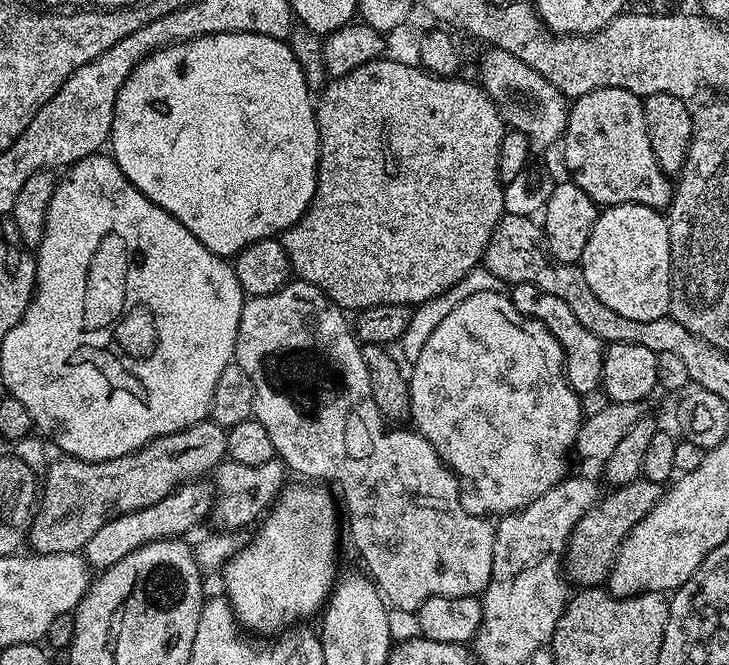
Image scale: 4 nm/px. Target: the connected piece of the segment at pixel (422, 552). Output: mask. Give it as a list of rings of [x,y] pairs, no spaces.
[[[296,278],[287,284],[283,284],[280,289],[278,289],[274,294],[266,294],[265,296],[253,296],[251,298],[245,299],[244,309],[242,310],[242,318],[238,322],[238,334],[236,335],[236,354],[234,357],[234,362],[238,366],[242,366],[242,370],[246,370],[246,374],[250,374],[250,382],[254,382],[254,394],[256,395],[256,411],[254,413],[254,419],[258,422],[262,422],[262,426],[266,426],[266,430],[270,434],[270,442],[274,442],[274,450],[276,451],[276,456],[283,460],[285,469],[297,472],[297,477],[300,478],[311,478],[316,482],[328,482],[324,480],[333,480],[336,484],[341,484],[344,487],[344,504],[346,507],[352,511],[352,517],[349,518],[348,524],[352,527],[352,544],[354,547],[360,551],[360,556],[364,559],[364,564],[368,569],[366,569],[367,575],[371,577],[377,588],[380,589],[385,601],[391,607],[401,608],[402,610],[410,610],[415,612],[417,608],[422,606],[422,602],[426,602],[426,598],[431,596],[475,596],[479,597],[483,593],[484,588],[490,582],[490,566],[494,562],[494,528],[490,523],[487,524],[487,519],[484,516],[476,516],[473,512],[468,512],[464,508],[464,502],[462,499],[462,484],[458,479],[455,472],[440,459],[438,453],[434,450],[432,443],[424,436],[421,436],[419,432],[415,430],[409,430],[409,432],[392,432],[389,436],[384,436],[384,427],[386,427],[386,421],[383,416],[381,416],[378,406],[374,402],[372,397],[372,387],[370,386],[370,374],[368,373],[368,367],[366,362],[363,360],[363,354],[361,352],[362,345],[359,340],[356,339],[353,329],[350,327],[350,320],[347,320],[345,309],[339,308],[338,305],[333,302],[324,292],[320,292],[312,284],[306,283],[304,280]]]

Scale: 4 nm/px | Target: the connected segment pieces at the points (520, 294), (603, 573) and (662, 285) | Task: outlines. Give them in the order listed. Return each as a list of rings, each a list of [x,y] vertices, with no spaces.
[[[514,284],[510,288],[510,299],[512,305],[521,314],[529,316],[531,320],[542,322],[546,326],[546,330],[550,330],[550,334],[554,334],[554,338],[564,351],[564,371],[568,377],[568,385],[575,392],[583,394],[601,387],[604,379],[606,345],[597,336],[590,334],[590,330],[586,330],[586,326],[582,326],[582,322],[578,322],[578,318],[574,318],[574,310],[570,310],[570,306],[566,306],[566,302],[562,302],[562,298],[557,298],[554,294],[546,294],[546,290],[533,284]]]
[[[643,478],[621,488],[612,488],[605,496],[603,493],[596,503],[590,506],[590,510],[586,510],[586,514],[582,514],[582,518],[578,518],[578,522],[572,528],[572,537],[568,539],[562,561],[562,572],[567,583],[576,584],[577,589],[601,587],[608,579],[608,573],[611,572],[612,564],[616,561],[616,552],[620,549],[620,544],[626,538],[626,534],[630,534],[630,530],[634,530],[634,526],[638,522],[642,522],[642,518],[646,518],[646,514],[650,514],[650,510],[660,501],[661,495],[661,485]]]
[[[614,204],[605,207],[596,219],[590,242],[579,262],[586,274],[586,286],[622,318],[650,322],[669,315],[672,297],[672,255],[668,221],[655,208],[641,204]]]

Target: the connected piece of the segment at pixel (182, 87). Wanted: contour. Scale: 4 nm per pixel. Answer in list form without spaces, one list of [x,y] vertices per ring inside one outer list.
[[[227,32],[198,36],[177,44],[165,44],[164,47],[148,53],[128,75],[122,90],[118,90],[118,98],[114,102],[110,155],[124,171],[128,181],[143,196],[150,198],[159,208],[182,222],[182,226],[186,226],[186,230],[190,230],[190,234],[194,234],[194,238],[198,238],[202,246],[210,249],[215,256],[232,258],[255,240],[279,237],[303,218],[304,211],[312,203],[316,193],[316,167],[320,161],[320,135],[316,125],[314,100],[291,48],[283,40],[249,32]]]

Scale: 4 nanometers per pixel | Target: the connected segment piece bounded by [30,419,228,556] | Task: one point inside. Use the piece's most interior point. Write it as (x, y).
(78, 496)

